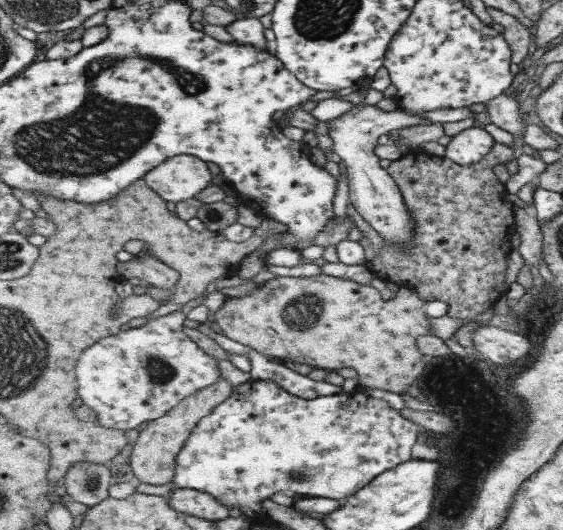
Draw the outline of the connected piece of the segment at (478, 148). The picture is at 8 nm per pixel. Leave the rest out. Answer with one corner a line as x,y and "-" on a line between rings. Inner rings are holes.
474,126
451,138
445,157
463,166
475,164
493,150
495,143
488,131

